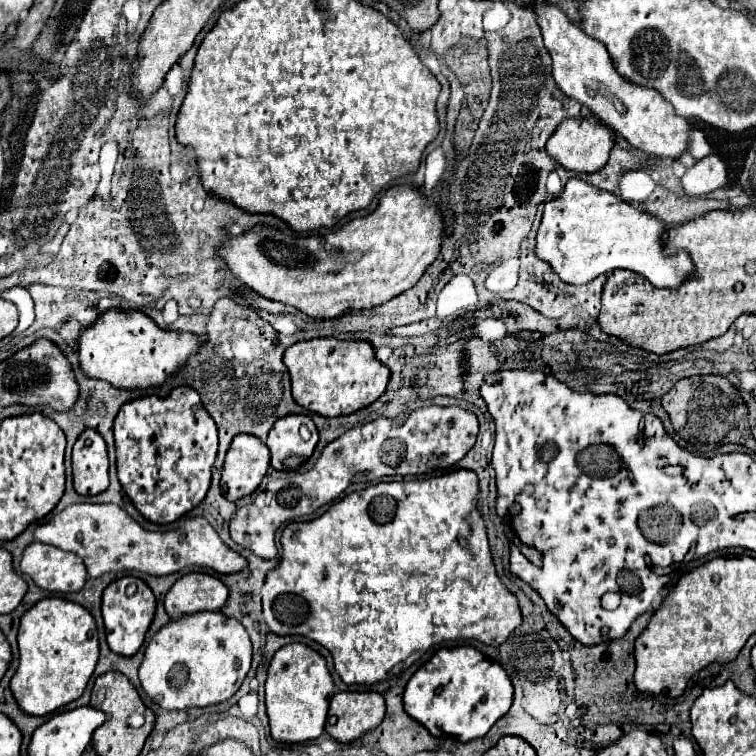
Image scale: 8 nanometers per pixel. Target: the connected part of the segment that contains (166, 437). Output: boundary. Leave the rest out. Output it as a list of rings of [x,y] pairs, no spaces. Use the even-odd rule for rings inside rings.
[[[189,386],[173,388],[169,396],[145,396],[121,406],[115,418],[117,474],[123,490],[133,500],[135,508],[155,524],[175,522],[193,510],[207,494],[211,468],[217,454],[217,426],[201,404],[199,394]]]

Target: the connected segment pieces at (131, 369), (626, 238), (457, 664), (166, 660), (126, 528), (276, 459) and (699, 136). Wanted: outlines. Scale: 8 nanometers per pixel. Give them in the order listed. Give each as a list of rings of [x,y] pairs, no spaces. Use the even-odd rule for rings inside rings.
[[[109,308],[99,314],[91,326],[81,330],[75,350],[83,374],[105,380],[123,390],[133,390],[161,386],[169,374],[173,374],[191,354],[195,354],[197,348],[199,342],[195,334],[161,330],[147,314],[139,310]]]
[[[571,178],[559,196],[545,202],[543,220],[535,238],[535,254],[567,284],[587,284],[599,274],[623,268],[645,276],[657,288],[679,288],[683,278],[691,274],[693,264],[685,252],[663,256],[661,234],[665,228],[663,222],[635,210],[615,194]]]
[[[473,646],[437,650],[407,682],[403,702],[411,718],[433,736],[453,736],[461,742],[481,738],[507,714],[513,700],[513,684],[499,662],[487,658]]]
[[[197,612],[169,620],[147,644],[139,680],[149,698],[153,698],[165,710],[181,710],[191,706],[209,706],[231,698],[243,684],[251,666],[251,640],[243,624],[223,612]]]
[[[71,504],[55,514],[49,522],[37,526],[35,538],[43,544],[51,544],[81,556],[91,578],[119,570],[137,570],[153,576],[165,576],[189,564],[207,566],[219,574],[235,574],[247,566],[247,560],[225,546],[213,526],[201,516],[185,520],[183,528],[169,532],[149,532],[117,504]]]
[[[287,414],[275,422],[275,426],[269,432],[267,448],[271,450],[271,466],[275,470],[285,470],[285,458],[299,456],[301,460],[311,458],[315,446],[317,446],[317,428],[313,420],[305,414]],[[301,424],[309,426],[311,438],[303,440],[299,436]]]
[[[693,130],[693,134],[691,134],[691,156],[697,160],[703,160],[709,154],[713,154],[713,146],[709,144],[709,140],[705,138],[705,134],[701,130]]]

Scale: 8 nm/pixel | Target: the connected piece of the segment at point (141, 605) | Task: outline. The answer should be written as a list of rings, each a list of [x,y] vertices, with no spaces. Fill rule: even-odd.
[[[123,576],[119,580],[113,580],[103,592],[103,620],[111,650],[121,656],[133,656],[143,644],[145,632],[153,620],[153,612],[155,612],[155,594],[141,578]]]

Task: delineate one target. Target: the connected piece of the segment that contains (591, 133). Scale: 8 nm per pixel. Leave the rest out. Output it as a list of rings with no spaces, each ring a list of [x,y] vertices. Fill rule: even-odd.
[[[595,116],[587,118],[567,118],[563,120],[553,136],[547,140],[547,154],[559,160],[559,164],[573,172],[597,172],[603,168],[609,160],[609,152],[615,146],[615,130],[609,130],[603,122],[599,122]]]

